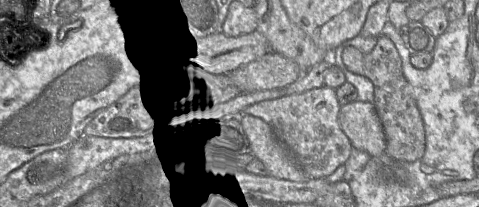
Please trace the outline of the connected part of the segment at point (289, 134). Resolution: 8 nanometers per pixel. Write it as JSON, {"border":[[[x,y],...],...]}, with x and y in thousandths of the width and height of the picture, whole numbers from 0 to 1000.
{"border":[[[676,411],[633,449],[520,507],[495,546],[495,594],[505,560],[547,575],[566,609],[578,676],[599,720],[643,860],[683,860],[722,787],[737,729],[737,705],[710,618],[710,522],[701,435]]]}

